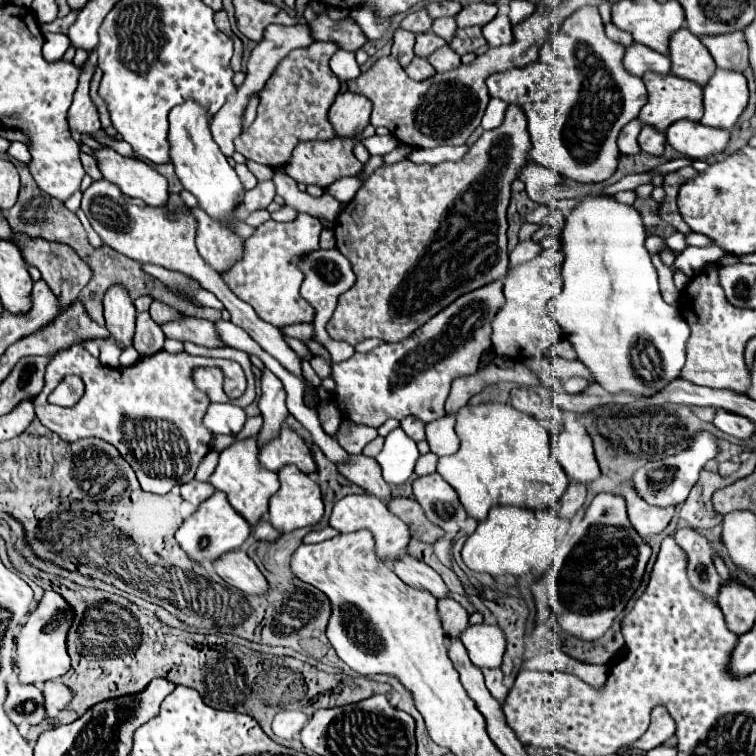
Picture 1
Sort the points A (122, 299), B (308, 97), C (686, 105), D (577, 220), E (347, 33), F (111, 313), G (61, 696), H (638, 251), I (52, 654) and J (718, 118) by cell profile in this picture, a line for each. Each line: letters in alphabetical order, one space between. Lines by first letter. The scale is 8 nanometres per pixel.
A F
B
C
D H
E
G
I
J

